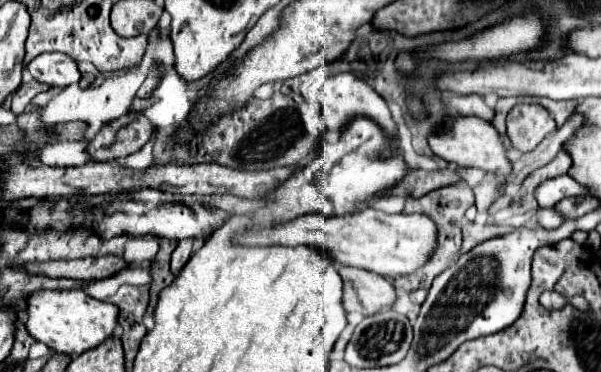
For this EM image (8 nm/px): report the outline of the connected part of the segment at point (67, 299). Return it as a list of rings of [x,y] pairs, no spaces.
[[[83,289],[69,291],[37,291],[27,299],[27,321],[25,327],[35,341],[45,343],[55,353],[81,355],[89,349],[95,349],[105,339],[109,339],[117,327],[117,307],[111,303],[97,301],[89,297]]]

